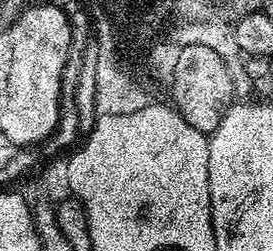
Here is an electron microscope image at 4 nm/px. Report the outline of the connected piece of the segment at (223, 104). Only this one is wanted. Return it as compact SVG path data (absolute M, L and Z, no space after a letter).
M183 45L180 51L180 59L177 60L176 69L172 72L172 79L174 79L174 82L171 83L170 89L174 92L174 101L172 100L173 108L177 109L178 114L185 121L192 123L192 127L196 127L196 131L207 135L214 133L223 113L230 108L232 98L234 97L232 80L228 76L224 60L219 55L216 55L216 51L212 51L209 47Z

